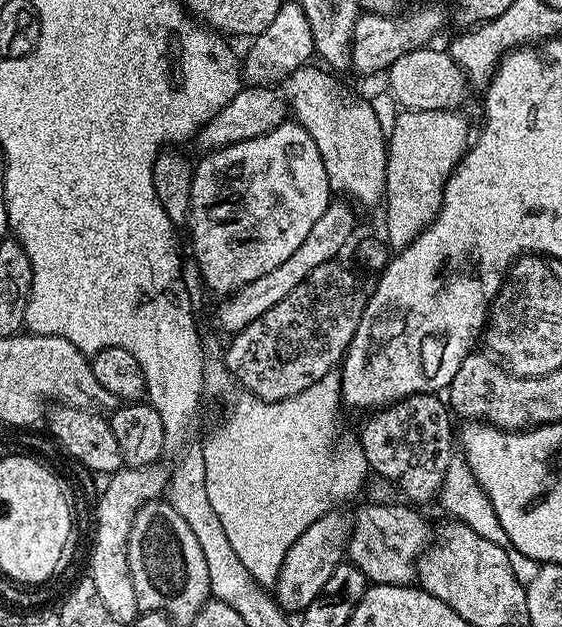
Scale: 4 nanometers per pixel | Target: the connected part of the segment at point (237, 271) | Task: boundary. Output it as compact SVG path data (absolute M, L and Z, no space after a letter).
M285 121L261 137L243 139L219 151L208 151L202 158L200 163L194 164L191 186L191 247L195 250L195 263L204 285L216 291L219 297L226 297L289 261L297 245L309 237L309 229L313 229L321 213L325 213L323 195L333 195L333 192L313 137L294 121Z

